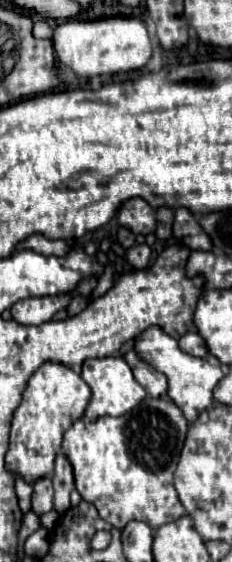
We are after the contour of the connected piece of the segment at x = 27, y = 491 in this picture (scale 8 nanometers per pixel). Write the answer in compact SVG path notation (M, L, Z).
M20 476L16 478L16 496L18 496L18 502L20 502L20 510L26 514L30 512L30 494L32 494L32 486L26 484Z

